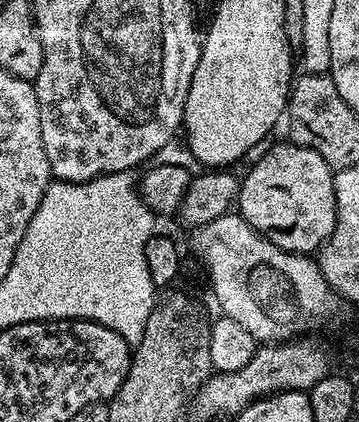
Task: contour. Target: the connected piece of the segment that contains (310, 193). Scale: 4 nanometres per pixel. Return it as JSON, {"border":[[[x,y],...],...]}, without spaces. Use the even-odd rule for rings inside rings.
{"border":[[[287,144],[268,150],[240,182],[238,210],[259,234],[291,254],[319,251],[334,232],[336,197],[333,170],[326,160],[305,146]]]}

